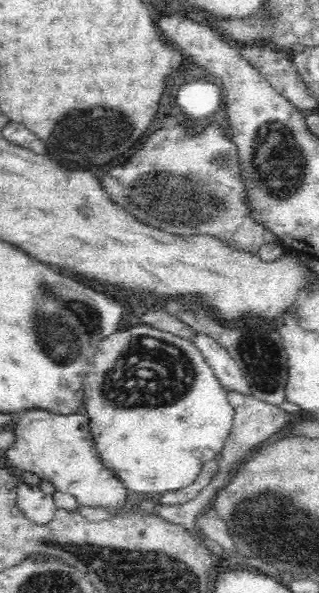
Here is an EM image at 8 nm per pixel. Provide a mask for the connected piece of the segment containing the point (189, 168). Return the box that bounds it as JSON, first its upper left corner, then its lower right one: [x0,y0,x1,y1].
[103,123,276,253]

